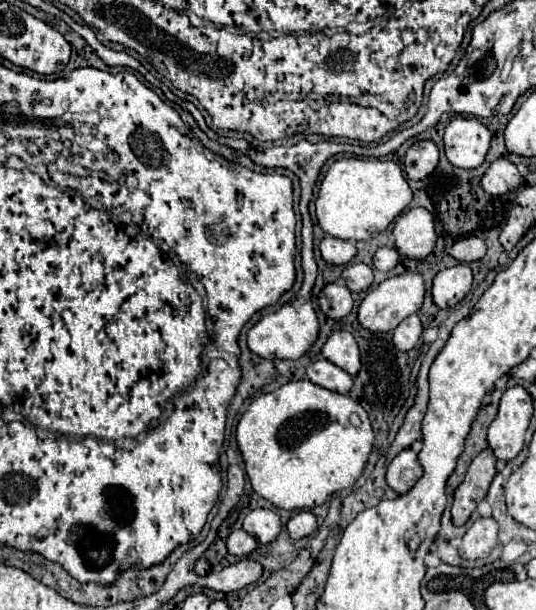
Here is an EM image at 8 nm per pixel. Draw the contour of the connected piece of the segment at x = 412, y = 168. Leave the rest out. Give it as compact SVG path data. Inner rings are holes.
M417 141L407 149L405 173L409 179L425 179L439 163L439 149L433 141Z

